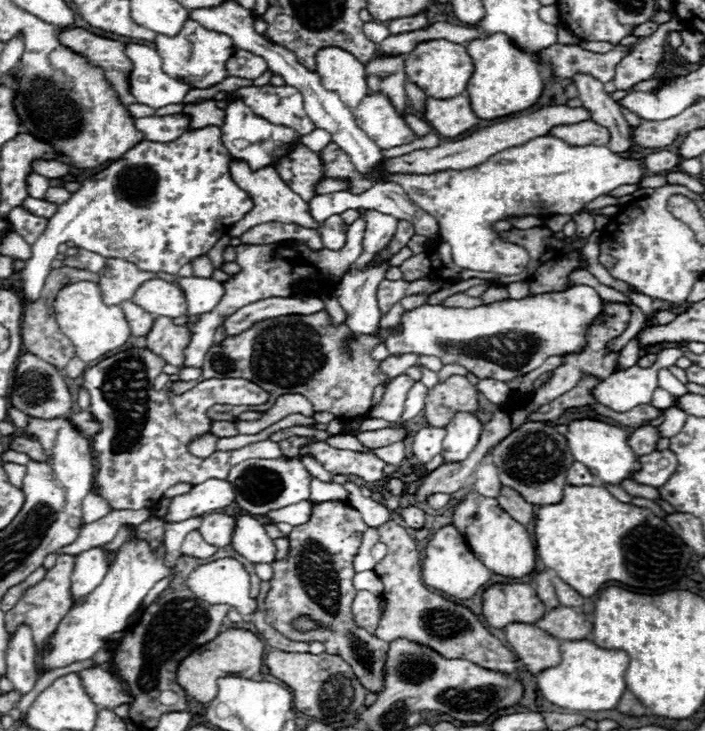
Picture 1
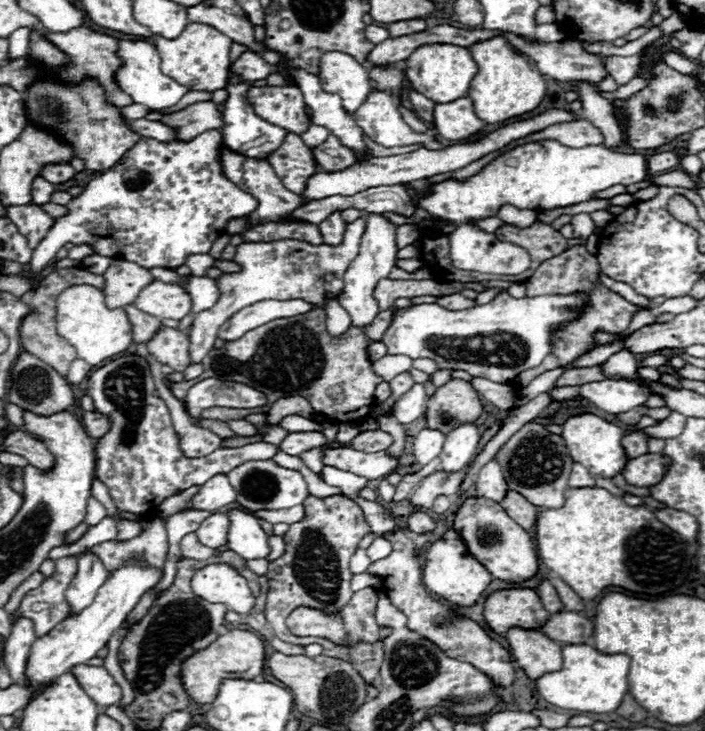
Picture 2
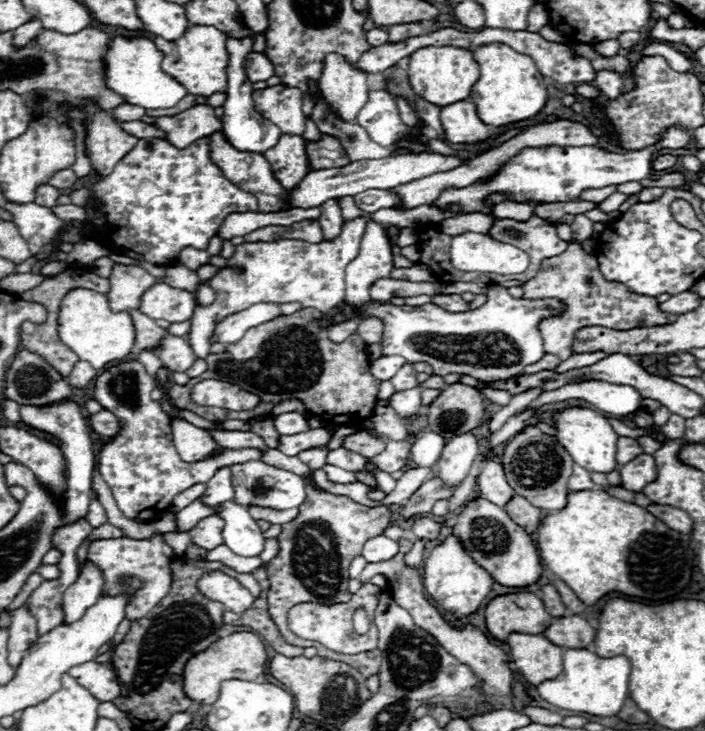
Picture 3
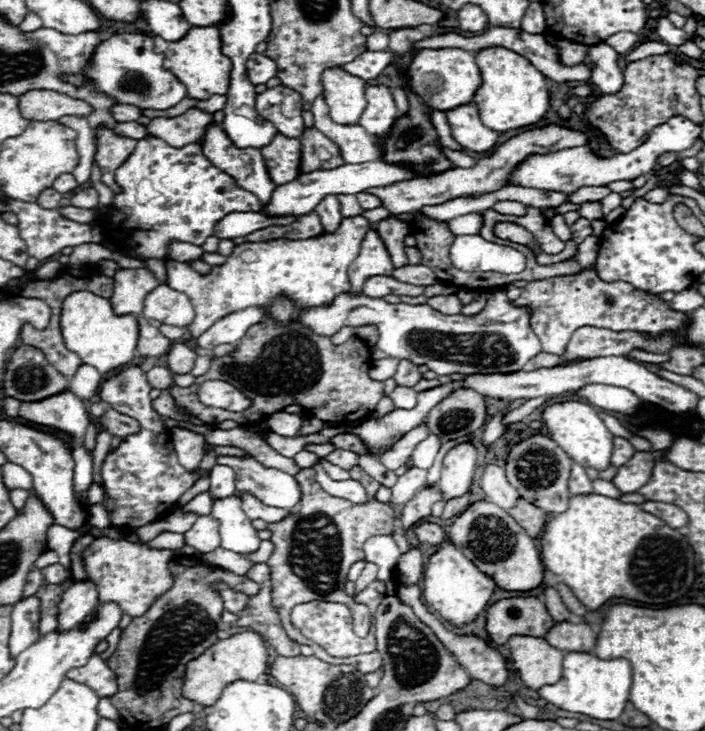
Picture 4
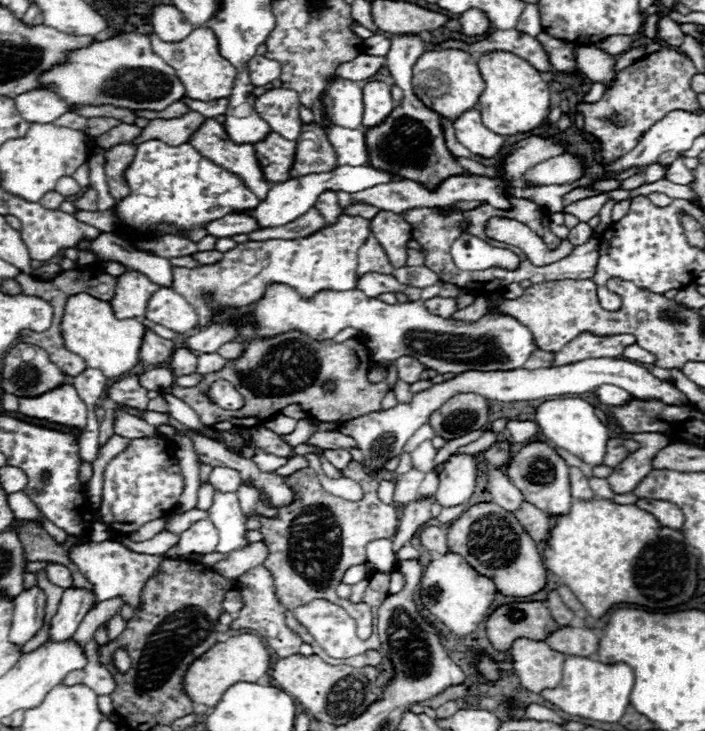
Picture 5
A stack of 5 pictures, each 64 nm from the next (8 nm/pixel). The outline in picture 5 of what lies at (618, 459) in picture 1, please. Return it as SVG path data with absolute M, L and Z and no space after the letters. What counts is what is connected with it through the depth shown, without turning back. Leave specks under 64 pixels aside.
M560 398L548 400L536 408L536 422L540 432L550 440L554 446L568 450L570 454L578 456L582 462L590 466L600 466L606 456L606 444L610 440L608 428L598 420L596 408L580 398Z

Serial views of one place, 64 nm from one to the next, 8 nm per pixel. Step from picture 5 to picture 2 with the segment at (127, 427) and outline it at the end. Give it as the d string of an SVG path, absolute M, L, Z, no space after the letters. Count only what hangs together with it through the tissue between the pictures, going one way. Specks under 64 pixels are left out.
M84 412L80 416L80 422L82 422L86 434L92 438L100 438L108 430L108 420L104 416L98 416L96 412Z

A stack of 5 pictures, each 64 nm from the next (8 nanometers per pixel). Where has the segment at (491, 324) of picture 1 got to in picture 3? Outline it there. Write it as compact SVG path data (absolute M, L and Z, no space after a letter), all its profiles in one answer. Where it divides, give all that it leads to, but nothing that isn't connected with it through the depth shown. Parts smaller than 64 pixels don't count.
M490 286L488 302L482 308L466 312L446 312L436 304L422 306L394 306L368 304L364 314L384 320L382 354L400 354L408 362L428 362L434 374L468 374L478 380L494 382L518 376L526 366L536 364L544 354L544 340L540 334L540 320L564 312L560 300L526 300L512 298L506 288Z

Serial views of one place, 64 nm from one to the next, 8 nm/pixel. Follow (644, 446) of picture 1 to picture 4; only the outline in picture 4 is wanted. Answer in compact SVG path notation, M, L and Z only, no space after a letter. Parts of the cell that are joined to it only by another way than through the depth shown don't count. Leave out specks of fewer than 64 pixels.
M614 438L614 450L612 450L612 466L624 466L634 456L634 446L626 438Z

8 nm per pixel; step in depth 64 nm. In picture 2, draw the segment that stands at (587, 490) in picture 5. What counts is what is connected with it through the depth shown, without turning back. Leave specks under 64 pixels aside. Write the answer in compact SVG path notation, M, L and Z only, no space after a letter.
M574 462L568 486L570 488L592 488L594 486L594 476L588 472L588 468L584 468L582 464Z

